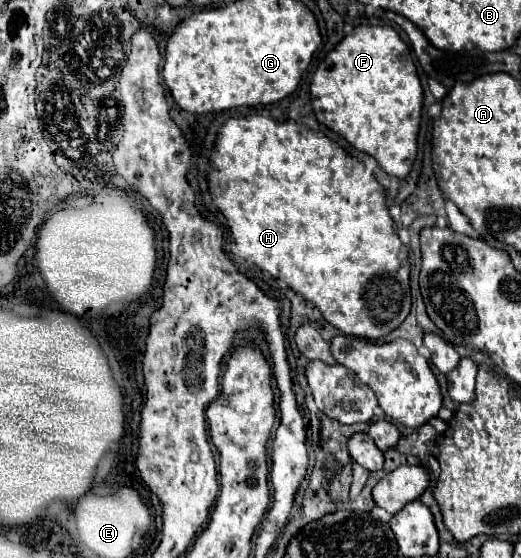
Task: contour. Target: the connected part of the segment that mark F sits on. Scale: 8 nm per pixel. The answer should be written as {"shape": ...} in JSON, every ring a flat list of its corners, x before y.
{"shape":[[358,26,348,34,332,52,326,54,318,66,310,84,312,108,324,126,344,136,356,150,366,152,378,160,378,164,396,178,406,178,418,154,418,132,422,118,424,90,412,62,408,44,390,26]]}

